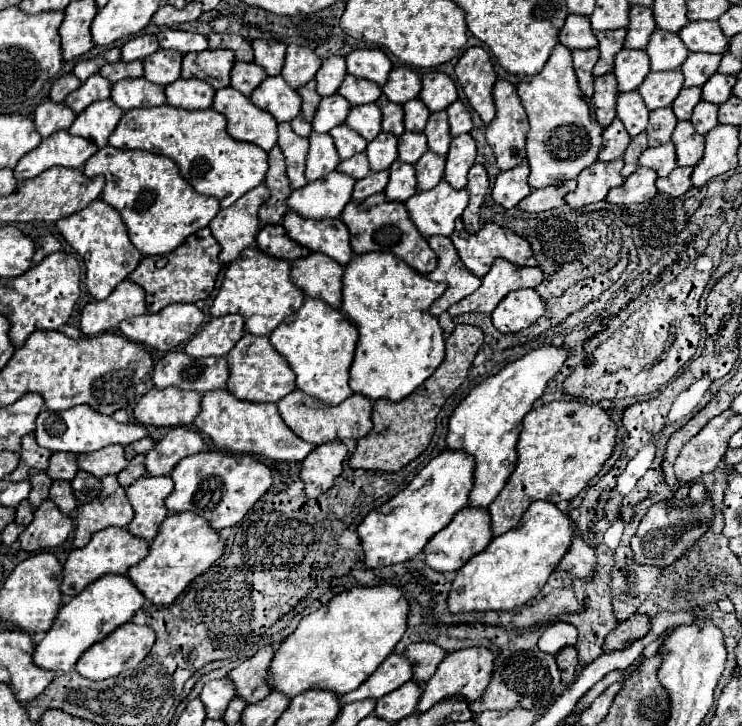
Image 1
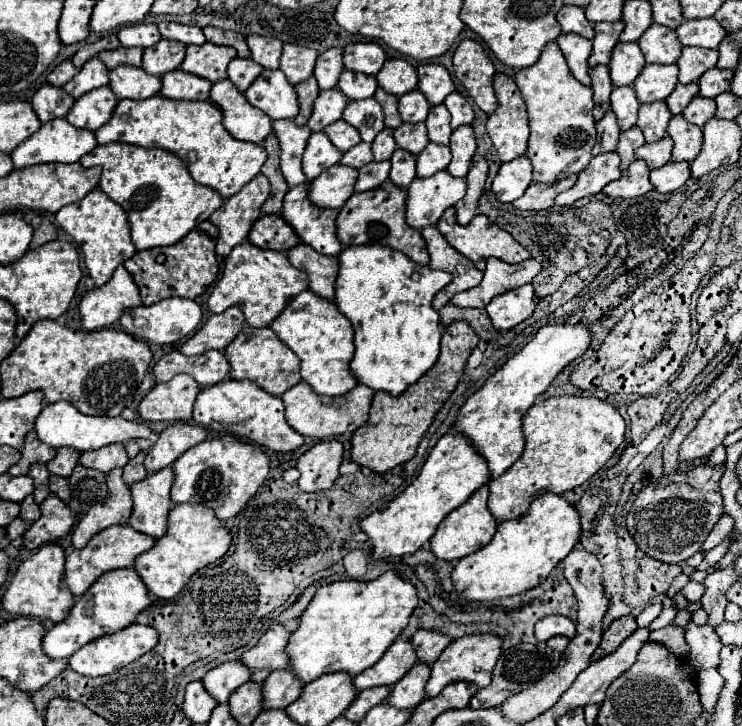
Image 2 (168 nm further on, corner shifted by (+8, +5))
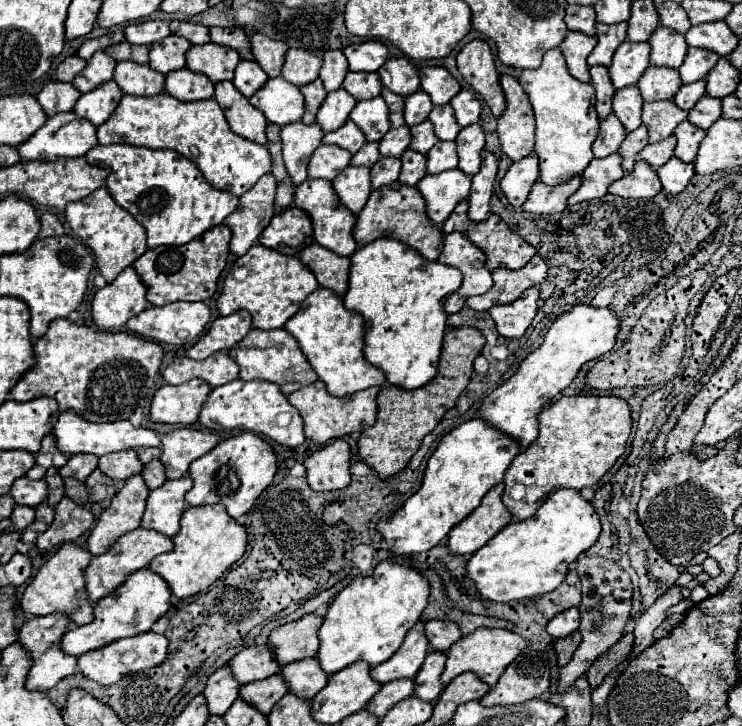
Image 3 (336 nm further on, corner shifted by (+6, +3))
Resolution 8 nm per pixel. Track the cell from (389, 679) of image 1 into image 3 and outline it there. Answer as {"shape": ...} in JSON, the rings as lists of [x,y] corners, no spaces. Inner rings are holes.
{"shape":[[[419,622],[415,628],[411,628],[405,636],[405,642],[397,650],[395,656],[391,656],[387,662],[375,666],[371,670],[371,676],[385,684],[395,678],[413,678],[421,666],[425,656],[429,654],[429,640],[423,632],[423,624]]]}

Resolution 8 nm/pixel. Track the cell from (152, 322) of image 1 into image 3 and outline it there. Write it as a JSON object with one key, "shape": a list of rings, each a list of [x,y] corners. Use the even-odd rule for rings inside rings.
{"shape":[[[173,302],[173,304],[159,306],[159,308],[151,306],[151,308],[143,310],[141,314],[133,316],[127,322],[127,328],[145,340],[183,346],[183,344],[197,342],[197,338],[205,332],[209,320],[211,320],[211,308],[207,304],[203,304],[203,302]]]}

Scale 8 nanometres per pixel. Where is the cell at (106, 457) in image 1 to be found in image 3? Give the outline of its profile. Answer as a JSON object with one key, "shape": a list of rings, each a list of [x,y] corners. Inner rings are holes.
{"shape":[[[123,450],[123,452],[113,452],[105,454],[99,458],[99,470],[113,480],[127,480],[135,474],[141,474],[143,462],[137,458],[135,450]]]}

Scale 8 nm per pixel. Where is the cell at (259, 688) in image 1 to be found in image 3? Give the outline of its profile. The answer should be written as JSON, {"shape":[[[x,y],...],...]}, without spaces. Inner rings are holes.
{"shape":[[[307,614],[295,622],[275,628],[269,636],[269,644],[273,646],[277,662],[285,666],[289,662],[315,656],[319,650],[317,632],[321,624],[323,624],[323,616]]]}

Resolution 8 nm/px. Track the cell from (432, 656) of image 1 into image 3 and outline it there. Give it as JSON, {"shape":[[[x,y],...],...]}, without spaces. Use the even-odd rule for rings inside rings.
{"shape":[[[429,620],[425,624],[425,634],[429,638],[431,648],[441,650],[441,652],[447,652],[449,646],[461,638],[459,626],[449,620]]]}

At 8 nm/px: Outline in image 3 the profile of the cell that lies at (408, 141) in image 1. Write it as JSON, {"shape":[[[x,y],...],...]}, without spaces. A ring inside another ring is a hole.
{"shape":[[[425,120],[425,122],[411,128],[411,144],[409,144],[411,150],[427,154],[437,142],[439,142],[439,138],[435,136],[433,124],[429,120]]]}

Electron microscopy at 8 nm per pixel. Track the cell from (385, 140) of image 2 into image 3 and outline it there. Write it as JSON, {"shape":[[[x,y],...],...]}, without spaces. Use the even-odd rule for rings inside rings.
{"shape":[[[409,126],[389,128],[389,132],[379,142],[379,152],[383,156],[395,156],[395,158],[399,158],[409,148],[409,142],[411,142]]]}

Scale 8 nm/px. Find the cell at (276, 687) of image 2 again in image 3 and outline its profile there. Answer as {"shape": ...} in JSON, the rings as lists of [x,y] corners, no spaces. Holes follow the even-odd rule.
{"shape":[[[315,656],[283,666],[281,676],[289,682],[289,688],[295,696],[309,700],[315,698],[315,694],[329,682],[329,674],[319,666],[319,660]]]}

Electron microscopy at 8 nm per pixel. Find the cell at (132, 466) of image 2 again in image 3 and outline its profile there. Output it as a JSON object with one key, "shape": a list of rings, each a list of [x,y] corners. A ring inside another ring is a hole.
{"shape":[[[153,460],[153,462],[145,464],[145,470],[141,472],[141,476],[143,476],[143,480],[145,480],[145,484],[147,484],[149,488],[159,488],[159,486],[163,486],[163,482],[167,480],[161,460]]]}

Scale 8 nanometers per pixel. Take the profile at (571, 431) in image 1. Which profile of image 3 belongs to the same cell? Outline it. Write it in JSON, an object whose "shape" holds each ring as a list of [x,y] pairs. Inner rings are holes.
{"shape":[[[569,396],[539,414],[539,436],[511,462],[505,472],[503,502],[519,518],[531,518],[547,496],[559,488],[581,490],[597,484],[625,452],[631,434],[631,408],[615,396]]]}

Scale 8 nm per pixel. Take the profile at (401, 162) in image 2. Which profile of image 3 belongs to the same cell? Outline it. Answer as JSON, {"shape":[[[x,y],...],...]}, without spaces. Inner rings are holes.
{"shape":[[[407,150],[403,156],[401,156],[401,176],[399,176],[399,182],[401,184],[407,184],[407,186],[415,186],[425,174],[427,174],[427,160],[425,160],[425,154],[421,152],[415,152],[415,150]]]}

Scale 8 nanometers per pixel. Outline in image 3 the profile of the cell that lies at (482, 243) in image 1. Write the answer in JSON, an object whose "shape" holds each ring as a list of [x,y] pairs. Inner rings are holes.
{"shape":[[[467,200],[459,202],[459,206],[453,210],[453,214],[443,224],[443,232],[451,234],[455,230],[455,232],[465,234],[475,246],[479,246],[487,254],[487,268],[489,270],[495,270],[495,268],[509,268],[509,270],[523,268],[535,256],[535,248],[531,244],[527,244],[519,234],[515,234],[497,214],[491,214],[485,222],[469,222],[467,208],[469,208]]]}

